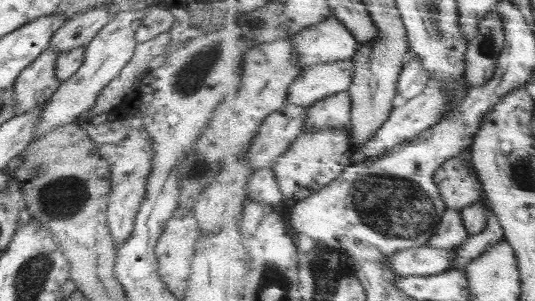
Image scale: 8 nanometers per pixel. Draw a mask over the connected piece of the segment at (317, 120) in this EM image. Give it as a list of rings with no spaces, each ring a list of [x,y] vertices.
[[[348,90],[316,102],[310,108],[303,133],[309,134],[316,129],[350,126],[353,108],[354,98]]]

